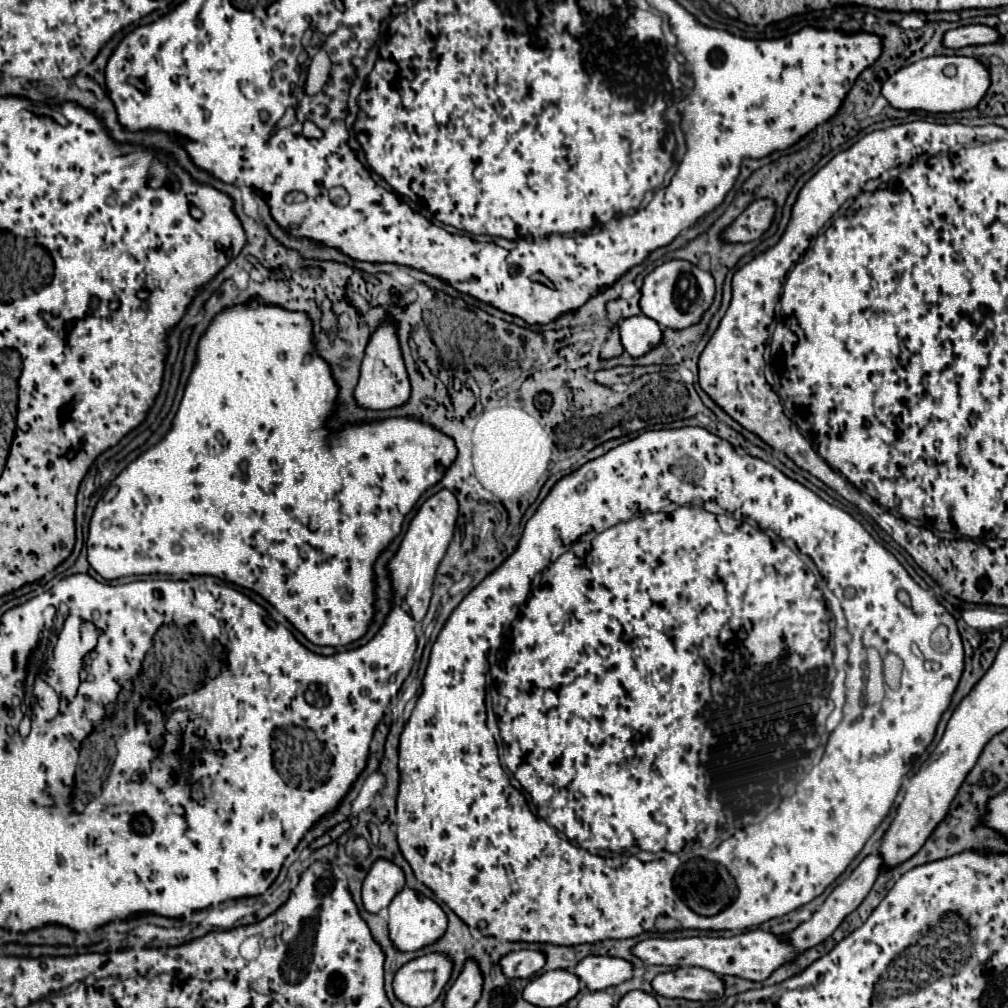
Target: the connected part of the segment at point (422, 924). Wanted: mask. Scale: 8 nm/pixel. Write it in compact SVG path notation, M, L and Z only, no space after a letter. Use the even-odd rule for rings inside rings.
M402 888L402 892L398 892L398 896L394 896L394 900L388 906L388 928L390 928L390 940L406 952L412 950L420 950L432 942L436 942L444 932L446 932L446 914L444 910L430 898L418 894L412 888Z

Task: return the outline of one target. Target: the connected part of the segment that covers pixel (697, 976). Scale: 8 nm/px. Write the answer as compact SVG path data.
M698 966L676 968L676 970L672 970L672 972L658 974L658 976L652 980L652 988L654 988L660 996L666 996L666 998L684 998L684 1000L700 1000L700 1002L714 1000L714 994L716 994L716 996L724 996L724 980L722 980L720 976L716 976L714 972L710 972L710 970L706 970L706 968L698 968Z

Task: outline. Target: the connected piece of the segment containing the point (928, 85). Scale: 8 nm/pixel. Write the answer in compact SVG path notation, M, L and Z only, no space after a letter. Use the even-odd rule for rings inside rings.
M930 56L926 60L918 60L906 68L900 68L890 80L882 84L882 96L890 102L890 106L898 110L924 110L924 112L962 112L976 108L986 96L986 88L990 88L990 72L978 64L978 60L970 56ZM956 66L956 76L946 76L944 68Z

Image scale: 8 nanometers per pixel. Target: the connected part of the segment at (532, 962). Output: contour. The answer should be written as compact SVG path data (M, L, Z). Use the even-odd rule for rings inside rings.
M538 950L510 952L500 960L500 966L508 978L532 978L546 964L546 956Z

